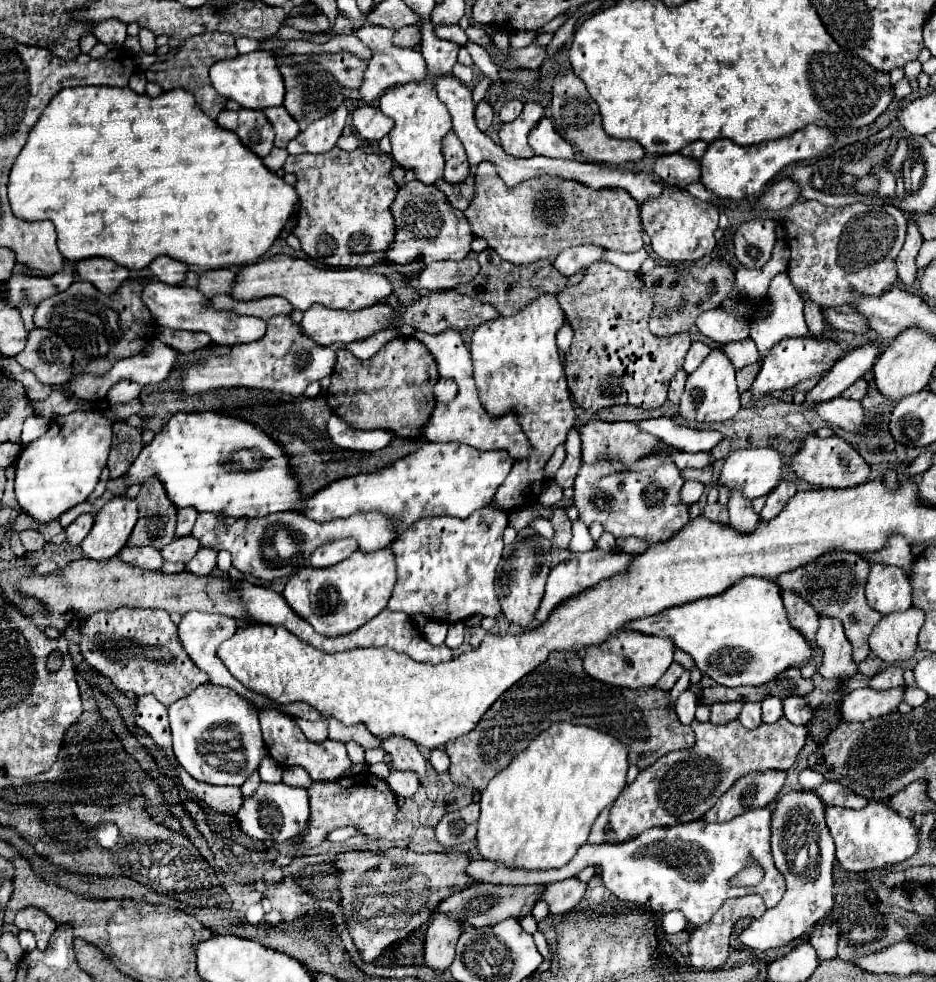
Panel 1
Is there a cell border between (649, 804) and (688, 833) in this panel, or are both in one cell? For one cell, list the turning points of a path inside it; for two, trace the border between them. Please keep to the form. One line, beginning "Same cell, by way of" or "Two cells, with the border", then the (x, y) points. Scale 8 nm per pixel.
Two cells, with the border (614, 841), (616, 843), (628, 842), (638, 838), (645, 830), (650, 830), (651, 828), (673, 827), (702, 819)

